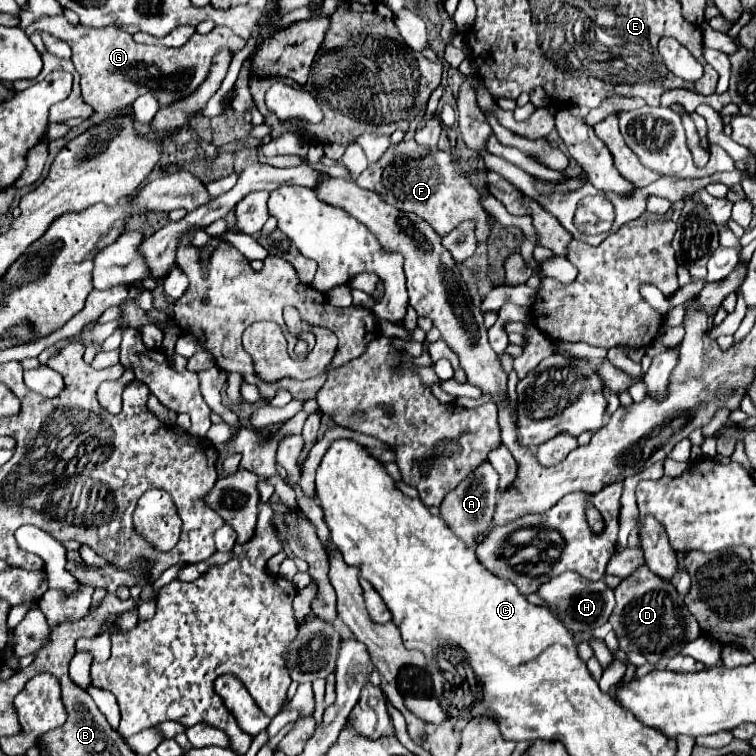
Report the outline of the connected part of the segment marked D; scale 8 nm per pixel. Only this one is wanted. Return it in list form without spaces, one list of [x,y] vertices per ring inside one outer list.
[[[642,566],[638,574],[624,578],[616,588],[616,610],[610,616],[610,624],[618,634],[620,650],[642,652],[650,664],[656,664],[660,658],[680,654],[688,642],[694,642],[700,636],[700,626],[686,610],[686,604],[676,592],[674,584],[662,582],[662,578],[658,578],[646,566]]]

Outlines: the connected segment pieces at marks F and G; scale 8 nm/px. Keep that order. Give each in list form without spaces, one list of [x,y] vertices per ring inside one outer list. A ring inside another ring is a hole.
[[[404,138],[402,142],[390,146],[382,158],[374,164],[370,164],[360,178],[356,180],[358,186],[366,190],[378,192],[388,204],[396,206],[404,212],[414,212],[420,218],[424,218],[440,236],[446,236],[458,222],[466,218],[476,220],[476,234],[478,242],[484,242],[488,238],[488,220],[486,212],[480,206],[480,192],[470,184],[458,162],[452,158],[452,154],[440,150],[440,148],[428,148],[420,146],[414,138]]]
[[[44,16],[32,22],[26,28],[26,34],[42,30],[52,36],[62,38],[72,48],[72,62],[80,72],[82,80],[82,98],[96,110],[96,112],[116,112],[130,106],[138,96],[152,92],[160,106],[166,106],[198,88],[202,78],[210,72],[212,56],[218,52],[218,46],[230,46],[234,52],[242,50],[246,40],[238,38],[230,28],[216,26],[210,34],[194,34],[184,46],[180,48],[166,48],[166,46],[148,46],[134,42],[132,34],[118,30],[118,26],[104,26],[104,28],[90,28],[84,24],[70,24],[66,16]]]

